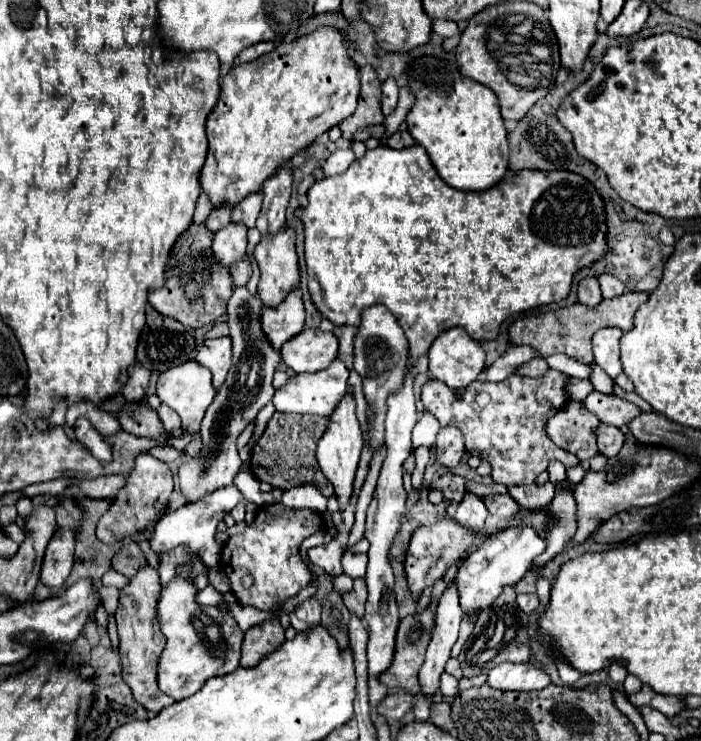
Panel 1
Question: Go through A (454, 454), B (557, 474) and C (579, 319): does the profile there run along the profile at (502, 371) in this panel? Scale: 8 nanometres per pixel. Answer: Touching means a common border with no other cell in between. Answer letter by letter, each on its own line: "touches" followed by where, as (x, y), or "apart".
A: apart
B: apart
C: touches (527, 345)

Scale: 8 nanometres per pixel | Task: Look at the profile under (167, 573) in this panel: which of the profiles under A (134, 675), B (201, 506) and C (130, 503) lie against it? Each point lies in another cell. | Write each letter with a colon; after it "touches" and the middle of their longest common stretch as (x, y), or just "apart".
A: touches (159, 579)
B: touches (192, 549)
C: apart

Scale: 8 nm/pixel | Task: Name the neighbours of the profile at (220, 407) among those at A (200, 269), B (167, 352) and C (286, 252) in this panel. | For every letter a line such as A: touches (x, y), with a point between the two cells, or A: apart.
A: touches (228, 302)
B: apart
C: touches (260, 300)

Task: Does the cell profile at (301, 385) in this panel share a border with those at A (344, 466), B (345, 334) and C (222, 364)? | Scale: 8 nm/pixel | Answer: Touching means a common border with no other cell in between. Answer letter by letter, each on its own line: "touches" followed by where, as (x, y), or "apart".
A: touches (339, 403)
B: touches (343, 362)
C: apart

